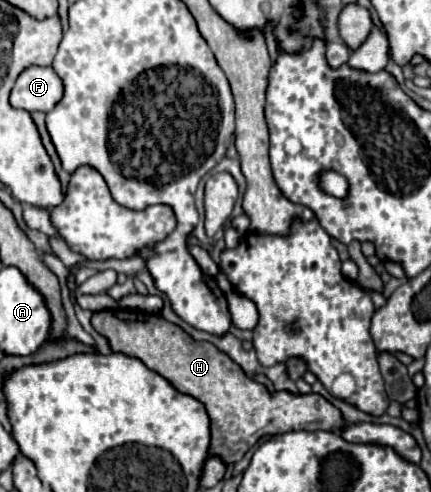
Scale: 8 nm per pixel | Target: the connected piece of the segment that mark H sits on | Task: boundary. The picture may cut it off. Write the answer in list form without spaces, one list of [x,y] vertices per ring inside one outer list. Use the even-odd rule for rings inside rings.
[[[115,309],[97,311],[91,325],[107,337],[111,351],[125,353],[141,359],[151,371],[165,377],[179,393],[199,399],[211,419],[211,445],[209,457],[219,457],[225,465],[239,461],[261,437],[287,433],[287,431],[341,431],[343,417],[321,395],[291,395],[287,391],[267,393],[263,385],[249,379],[243,369],[233,363],[225,353],[207,341],[193,341],[183,329],[165,321],[155,313],[141,313]],[[245,451],[245,453],[243,453]]]

